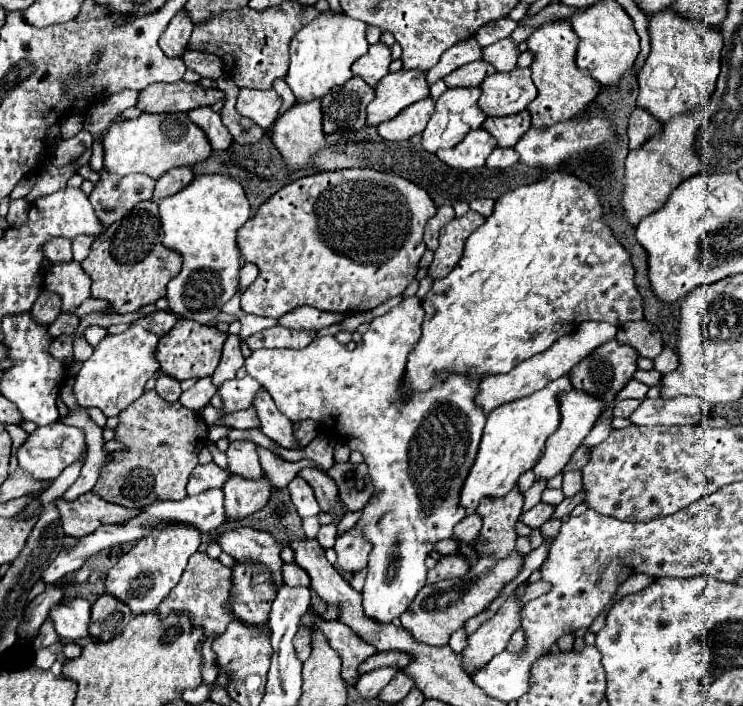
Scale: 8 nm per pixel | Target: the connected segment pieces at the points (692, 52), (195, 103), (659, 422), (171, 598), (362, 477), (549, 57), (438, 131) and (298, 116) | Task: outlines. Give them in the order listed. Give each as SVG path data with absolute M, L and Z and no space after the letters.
M670 10L656 12L648 24L652 50L646 64L638 72L640 94L636 106L654 114L656 120L666 124L672 116L688 114L704 106L716 90L720 74L722 34L714 28L706 28L702 22L694 24L688 18L672 14Z
M180 80L176 84L148 86L148 90L140 92L136 108L142 112L188 112L200 106L212 106L218 100L224 100L222 90Z
M656 398L644 400L628 420L636 426L684 426L698 424L700 418L702 410L696 398L674 398L672 402Z
M196 552L192 554L176 590L172 590L172 594L168 594L168 598L164 598L164 602L158 606L156 614L160 618L166 618L170 612L182 614L188 612L192 618L192 626L202 628L202 638L198 642L198 650L202 650L202 644L210 638L210 636L220 636L224 634L226 626L234 620L232 612L226 608L226 600L228 600L228 586L230 586L230 574L232 570L226 568L220 560L212 560L206 556L206 552Z
M334 464L328 470L328 476L336 482L340 498L344 498L346 506L350 512L362 510L370 496L374 494L374 484L372 478L368 476L368 466L366 464Z
M554 20L532 32L526 40L528 50L534 52L532 62L532 80L538 88L538 96L528 104L528 112L532 116L532 128L548 128L556 122L570 120L580 114L600 92L600 84L584 70L574 64L574 54L578 46L578 38L568 22Z
M448 88L438 100L436 110L428 122L428 126L422 132L422 148L428 152L438 152L442 148L454 148L468 132L478 130L482 122L486 120L486 114L478 108L480 88Z
M320 100L304 102L304 106L292 106L276 122L272 142L282 154L288 170L304 168L314 154L326 148Z

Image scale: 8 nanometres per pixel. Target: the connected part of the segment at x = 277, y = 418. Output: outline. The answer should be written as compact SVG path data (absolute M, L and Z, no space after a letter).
M262 390L256 400L254 406L258 410L258 418L262 422L262 432L272 438L278 446L288 448L288 450L298 450L298 442L294 438L294 424L276 408L272 396Z

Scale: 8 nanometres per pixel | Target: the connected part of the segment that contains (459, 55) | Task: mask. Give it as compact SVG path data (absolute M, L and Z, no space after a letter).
M476 38L462 40L462 42L458 42L456 46L448 48L448 50L442 54L440 62L438 62L434 68L428 70L428 84L434 84L436 80L444 78L446 74L454 72L456 68L460 68L460 66L464 66L464 64L470 64L470 62L474 62L474 60L480 60L480 58L482 58L482 48L478 46Z

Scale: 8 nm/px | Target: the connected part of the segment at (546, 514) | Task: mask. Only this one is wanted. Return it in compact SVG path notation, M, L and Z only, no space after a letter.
M540 502L540 504L536 504L532 510L522 512L518 520L524 522L526 526L530 526L530 528L540 528L540 526L552 516L552 512L554 512L554 506Z

